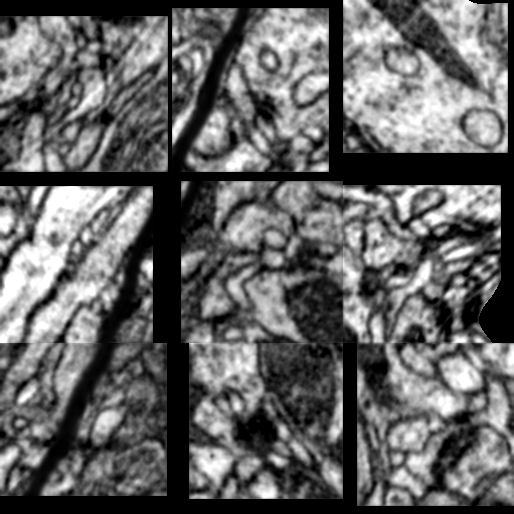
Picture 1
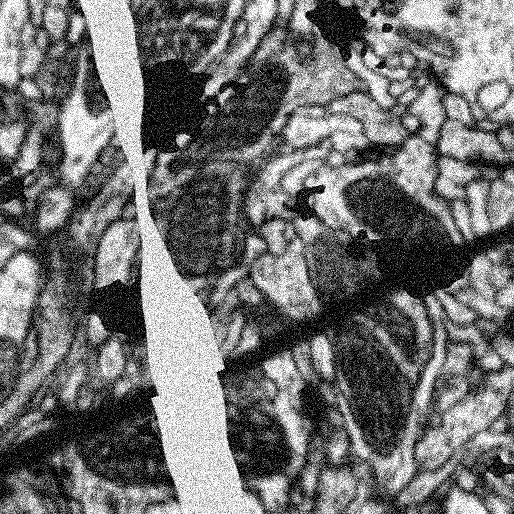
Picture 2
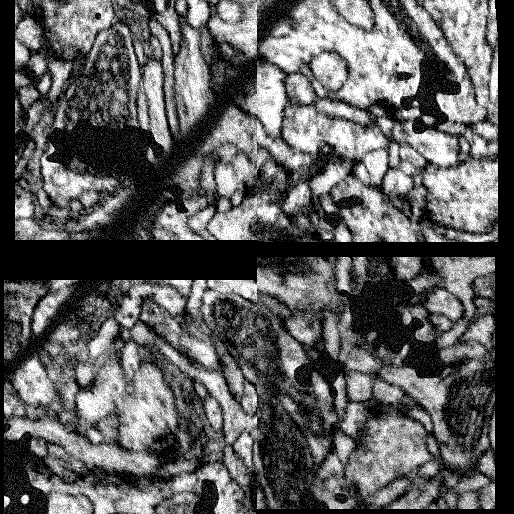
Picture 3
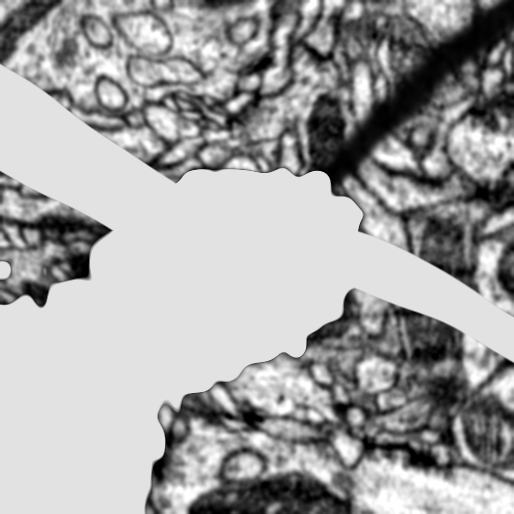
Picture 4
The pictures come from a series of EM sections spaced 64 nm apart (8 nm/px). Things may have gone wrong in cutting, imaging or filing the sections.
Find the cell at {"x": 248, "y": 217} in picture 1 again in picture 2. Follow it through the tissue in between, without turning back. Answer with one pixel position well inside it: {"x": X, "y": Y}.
{"x": 310, "y": 124}

